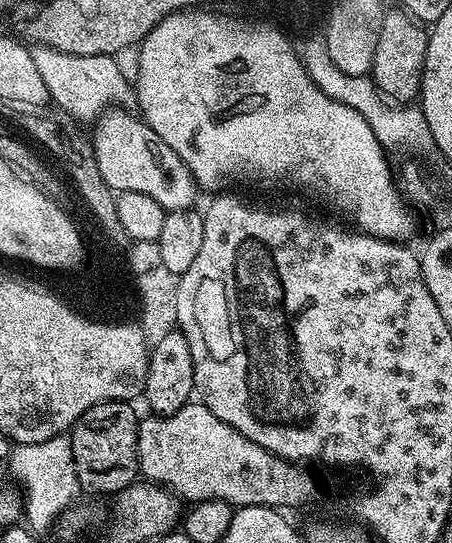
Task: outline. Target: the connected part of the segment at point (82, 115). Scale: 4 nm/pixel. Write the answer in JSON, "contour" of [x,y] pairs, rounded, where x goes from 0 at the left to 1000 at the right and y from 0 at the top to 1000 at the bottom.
{"contour":[[[77,85],[69,92],[73,110],[82,118],[82,133],[91,133],[91,147],[100,147],[104,175],[115,190],[124,188],[150,219],[168,227],[208,227],[248,199],[281,199],[301,186],[303,173],[281,153],[272,129],[257,109],[241,99],[175,107],[166,99],[139,99],[131,92],[113,92],[106,85]]]}

